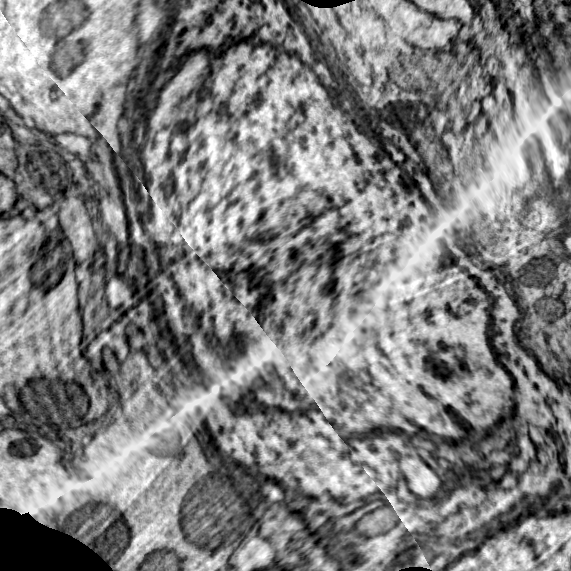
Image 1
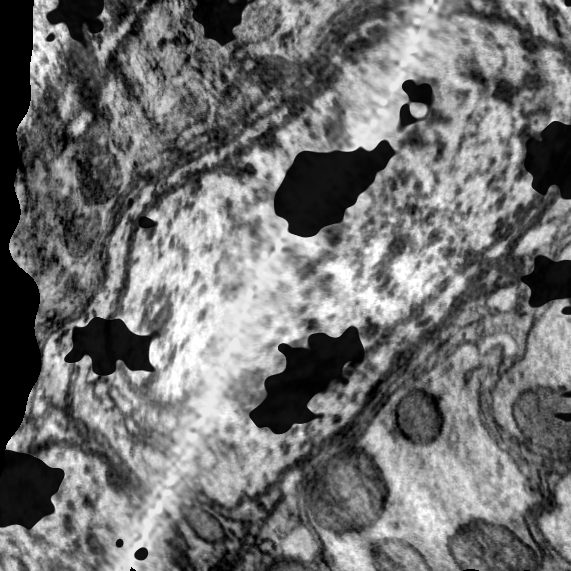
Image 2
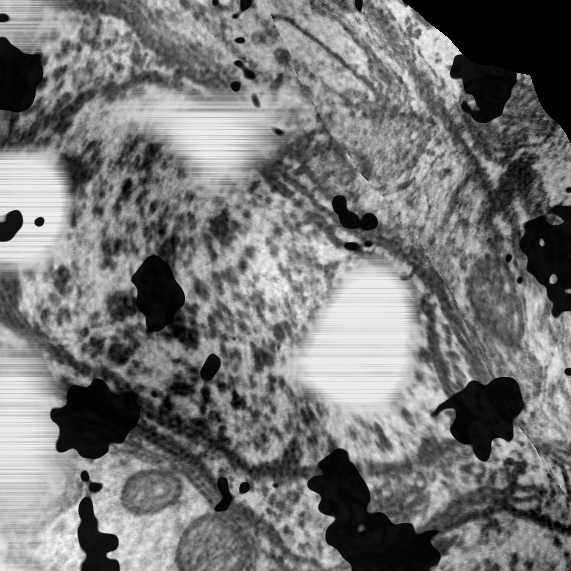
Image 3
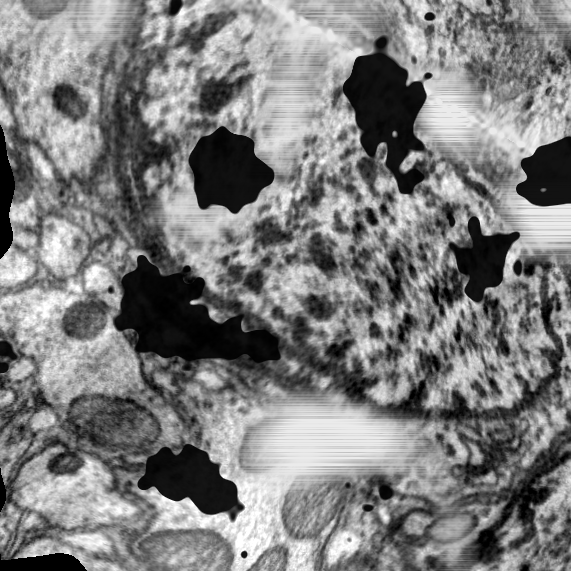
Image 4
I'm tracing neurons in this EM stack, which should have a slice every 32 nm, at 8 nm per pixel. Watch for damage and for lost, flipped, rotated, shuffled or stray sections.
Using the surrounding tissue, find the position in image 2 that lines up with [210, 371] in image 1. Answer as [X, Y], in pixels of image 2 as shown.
[392, 351]

